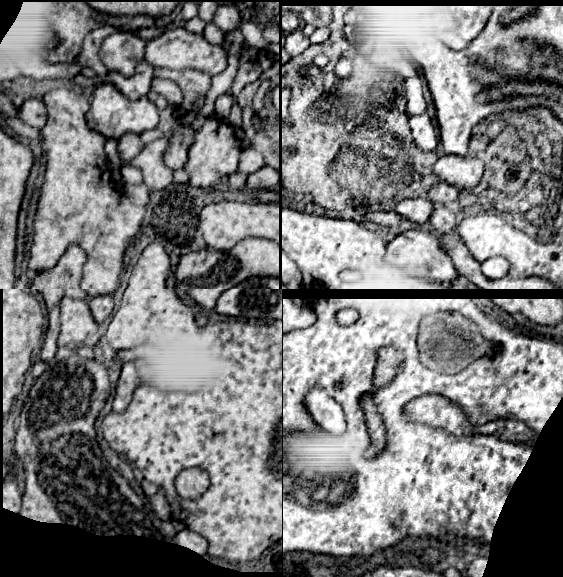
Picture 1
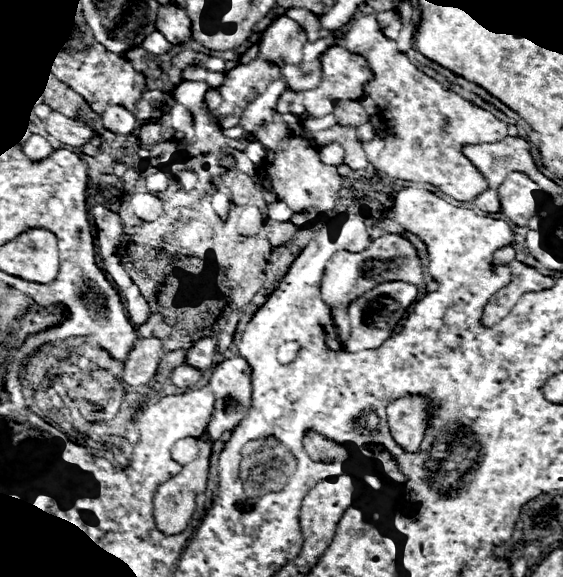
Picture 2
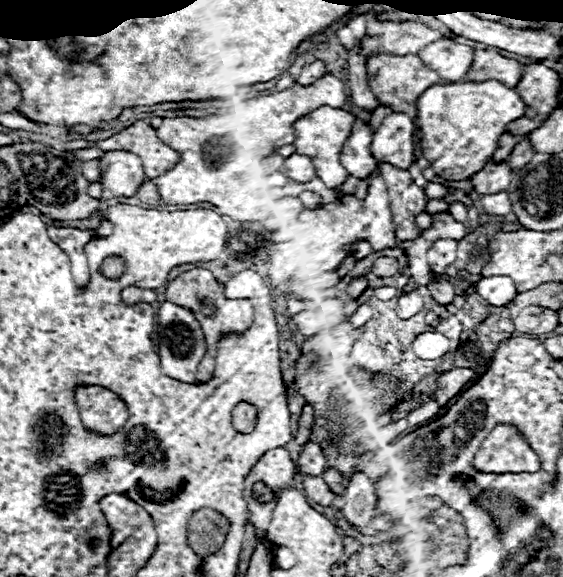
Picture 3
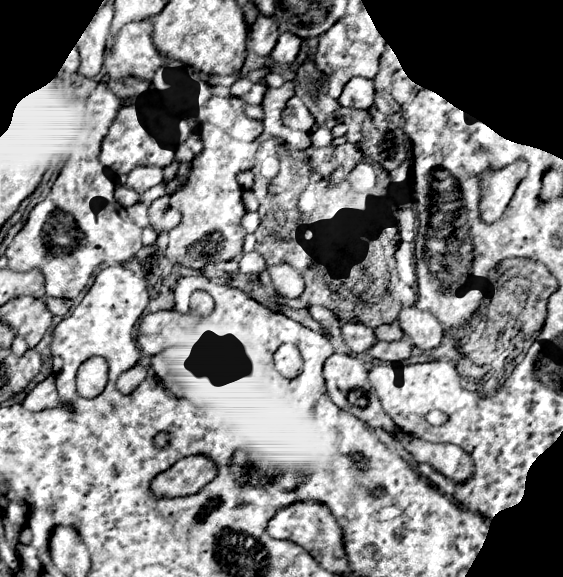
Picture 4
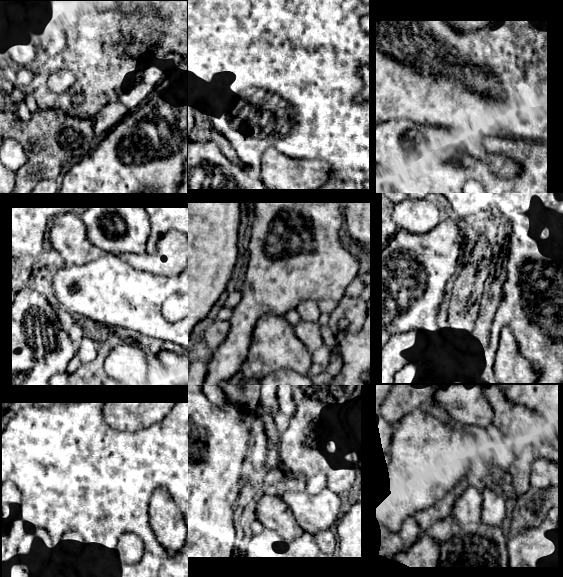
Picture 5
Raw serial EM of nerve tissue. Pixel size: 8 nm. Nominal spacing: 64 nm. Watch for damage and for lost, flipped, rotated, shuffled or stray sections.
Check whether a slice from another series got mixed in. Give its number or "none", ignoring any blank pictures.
none

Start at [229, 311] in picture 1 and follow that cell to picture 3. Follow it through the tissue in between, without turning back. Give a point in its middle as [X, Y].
[182, 345]

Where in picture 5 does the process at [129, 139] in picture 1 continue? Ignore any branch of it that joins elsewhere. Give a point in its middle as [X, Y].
[307, 332]

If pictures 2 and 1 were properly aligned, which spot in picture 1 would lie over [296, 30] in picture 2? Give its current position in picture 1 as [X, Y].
[109, 51]

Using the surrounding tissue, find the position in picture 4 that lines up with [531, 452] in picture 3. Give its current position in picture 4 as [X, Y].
[506, 163]

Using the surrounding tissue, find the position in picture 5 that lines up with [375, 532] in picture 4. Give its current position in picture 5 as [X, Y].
[519, 55]

